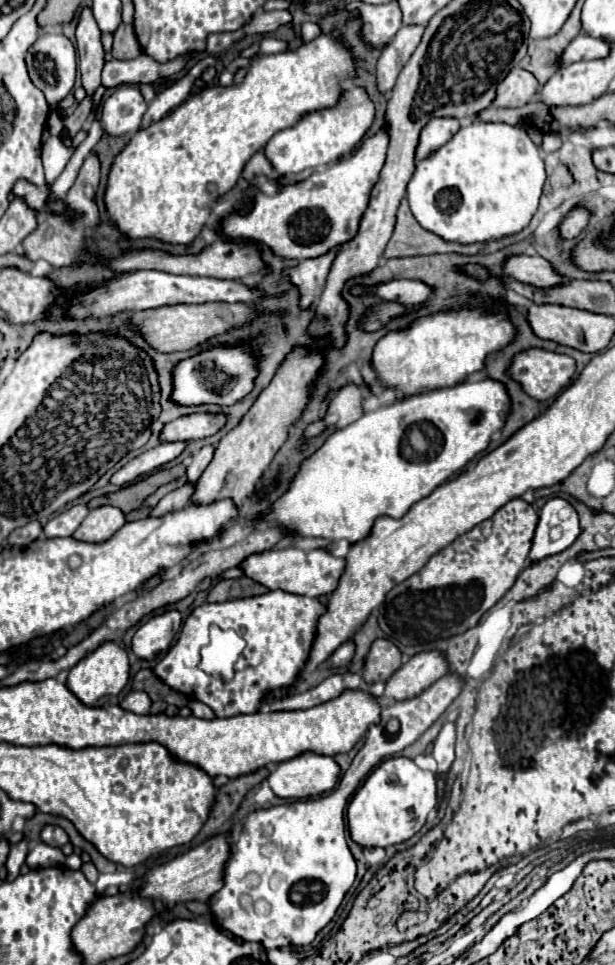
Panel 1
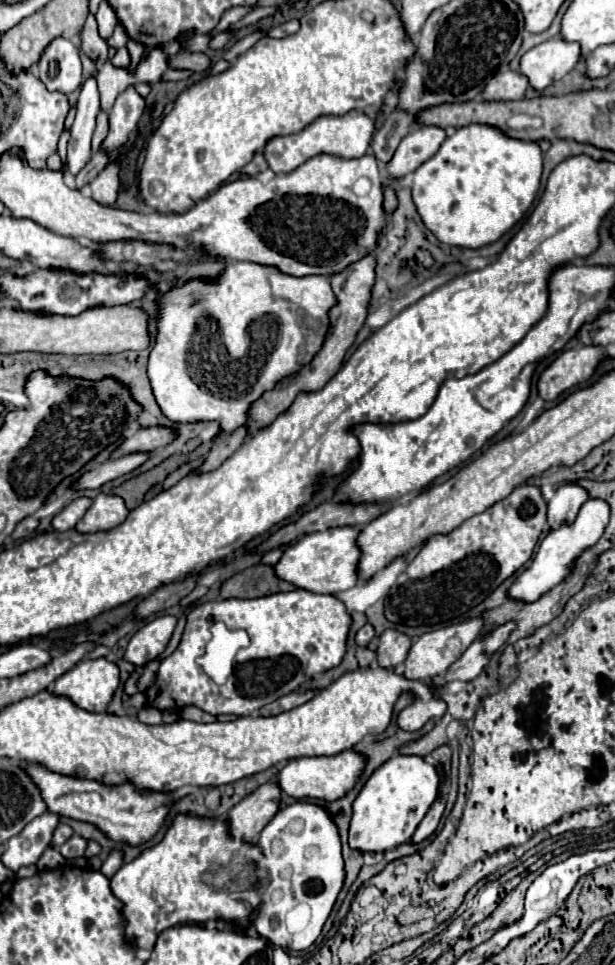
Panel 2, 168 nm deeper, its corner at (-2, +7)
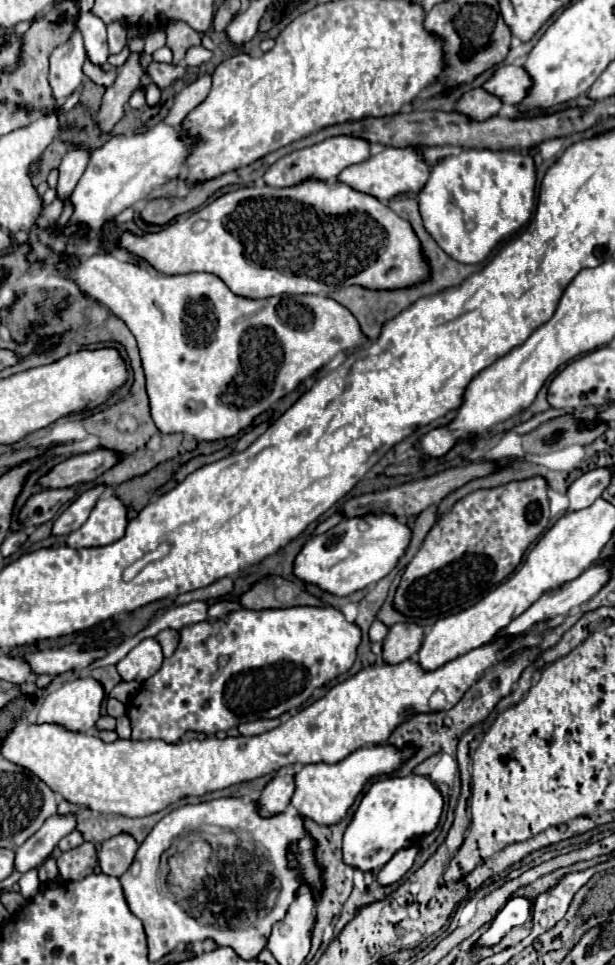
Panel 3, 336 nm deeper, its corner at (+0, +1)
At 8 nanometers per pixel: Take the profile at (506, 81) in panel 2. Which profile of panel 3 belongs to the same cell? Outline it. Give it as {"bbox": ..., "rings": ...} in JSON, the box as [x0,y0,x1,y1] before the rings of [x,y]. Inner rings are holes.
{"bbox":[457,88,503,120],"rings":[[[473,88],[461,96],[457,110],[473,120],[487,120],[499,114],[501,106],[503,106],[501,98],[489,94],[485,88]]]}

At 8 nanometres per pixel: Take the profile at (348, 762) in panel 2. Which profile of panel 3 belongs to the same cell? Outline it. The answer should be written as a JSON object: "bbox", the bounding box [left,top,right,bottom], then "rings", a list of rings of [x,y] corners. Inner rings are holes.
{"bbox":[291,746,413,824],"rings":[[[365,746],[337,764],[307,764],[299,772],[295,772],[295,792],[291,798],[291,806],[303,816],[313,818],[317,824],[337,824],[337,820],[347,814],[357,794],[373,776],[397,770],[407,758],[413,756],[413,752],[413,748],[397,750],[393,746]]]}

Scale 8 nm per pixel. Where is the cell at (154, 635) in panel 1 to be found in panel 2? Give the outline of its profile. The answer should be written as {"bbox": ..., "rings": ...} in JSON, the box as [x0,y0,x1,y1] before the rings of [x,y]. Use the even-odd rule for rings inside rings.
{"bbox":[123,616,177,666],"rings":[[[159,616],[143,624],[141,630],[137,630],[135,636],[129,640],[123,658],[133,666],[145,666],[147,662],[155,660],[167,648],[175,624],[177,624],[175,616]]]}

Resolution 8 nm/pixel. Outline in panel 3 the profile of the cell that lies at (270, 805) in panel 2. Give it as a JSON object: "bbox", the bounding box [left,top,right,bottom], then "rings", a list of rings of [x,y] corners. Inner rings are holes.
{"bbox":[257,776,293,818],"rings":[[[275,776],[257,798],[259,816],[273,818],[285,812],[291,796],[293,796],[293,776]]]}

